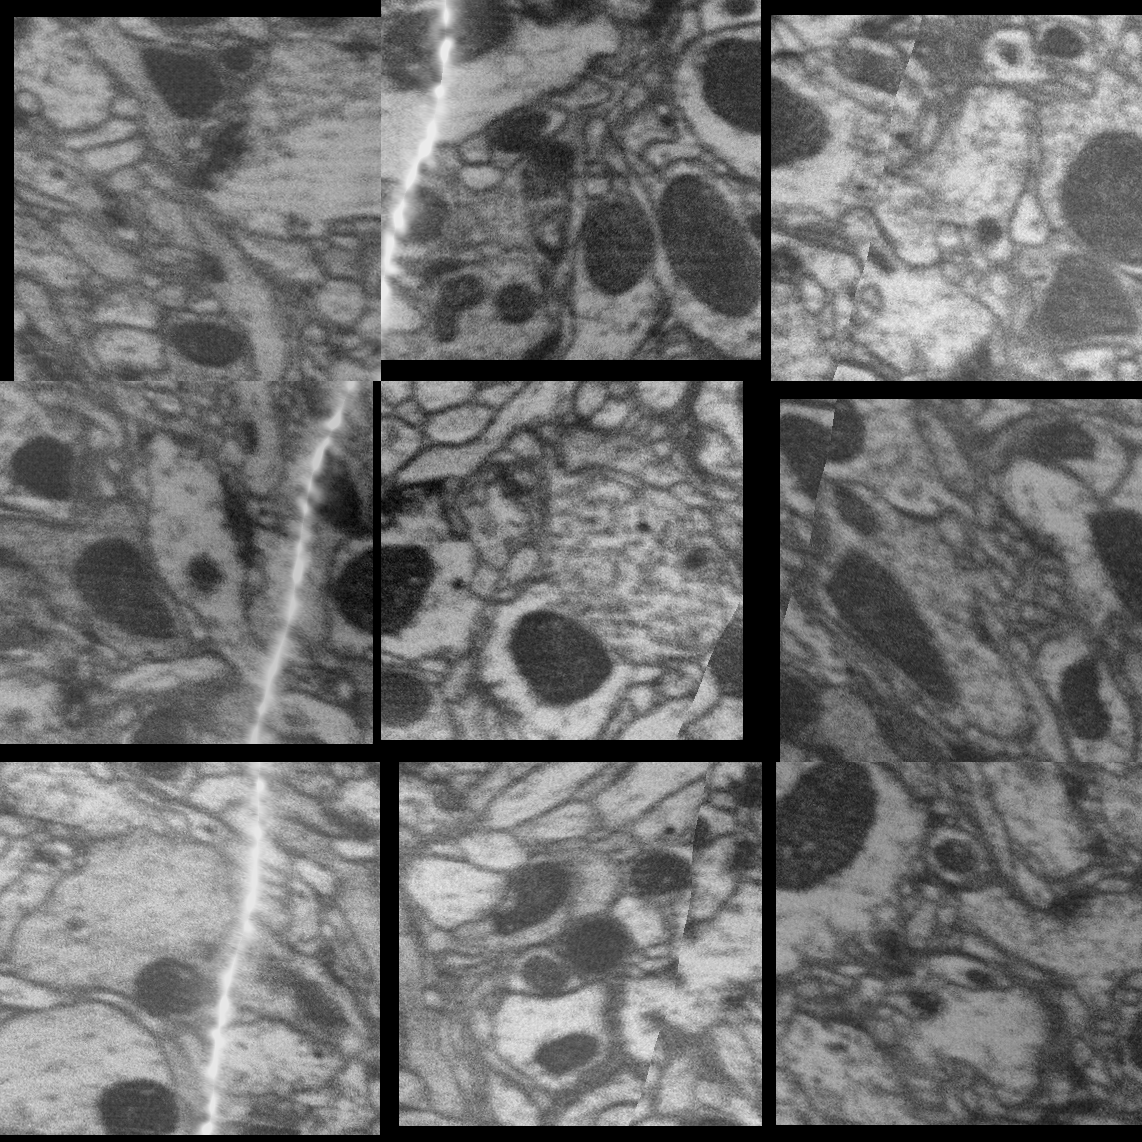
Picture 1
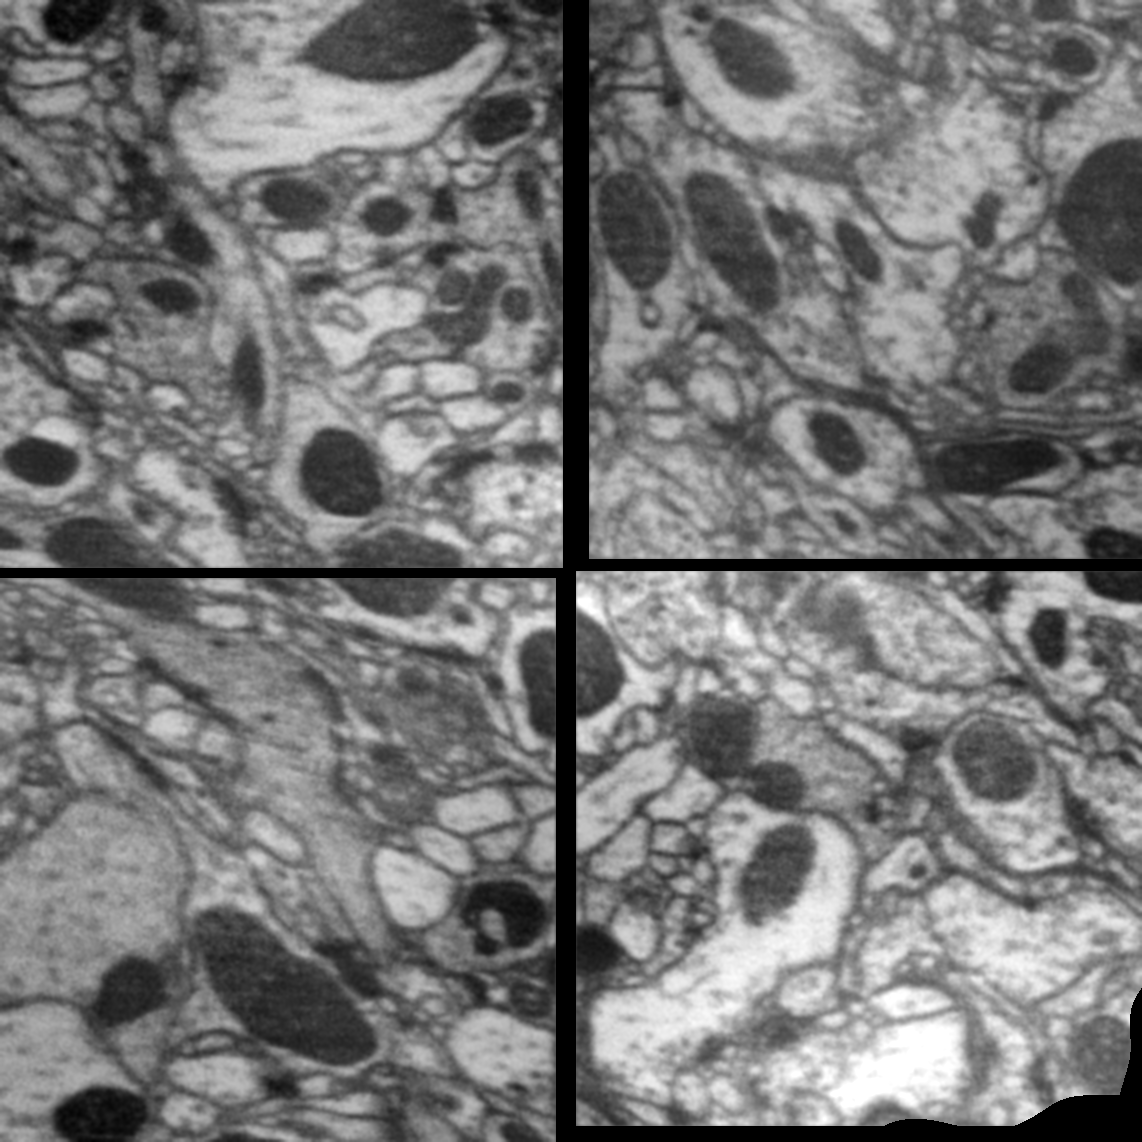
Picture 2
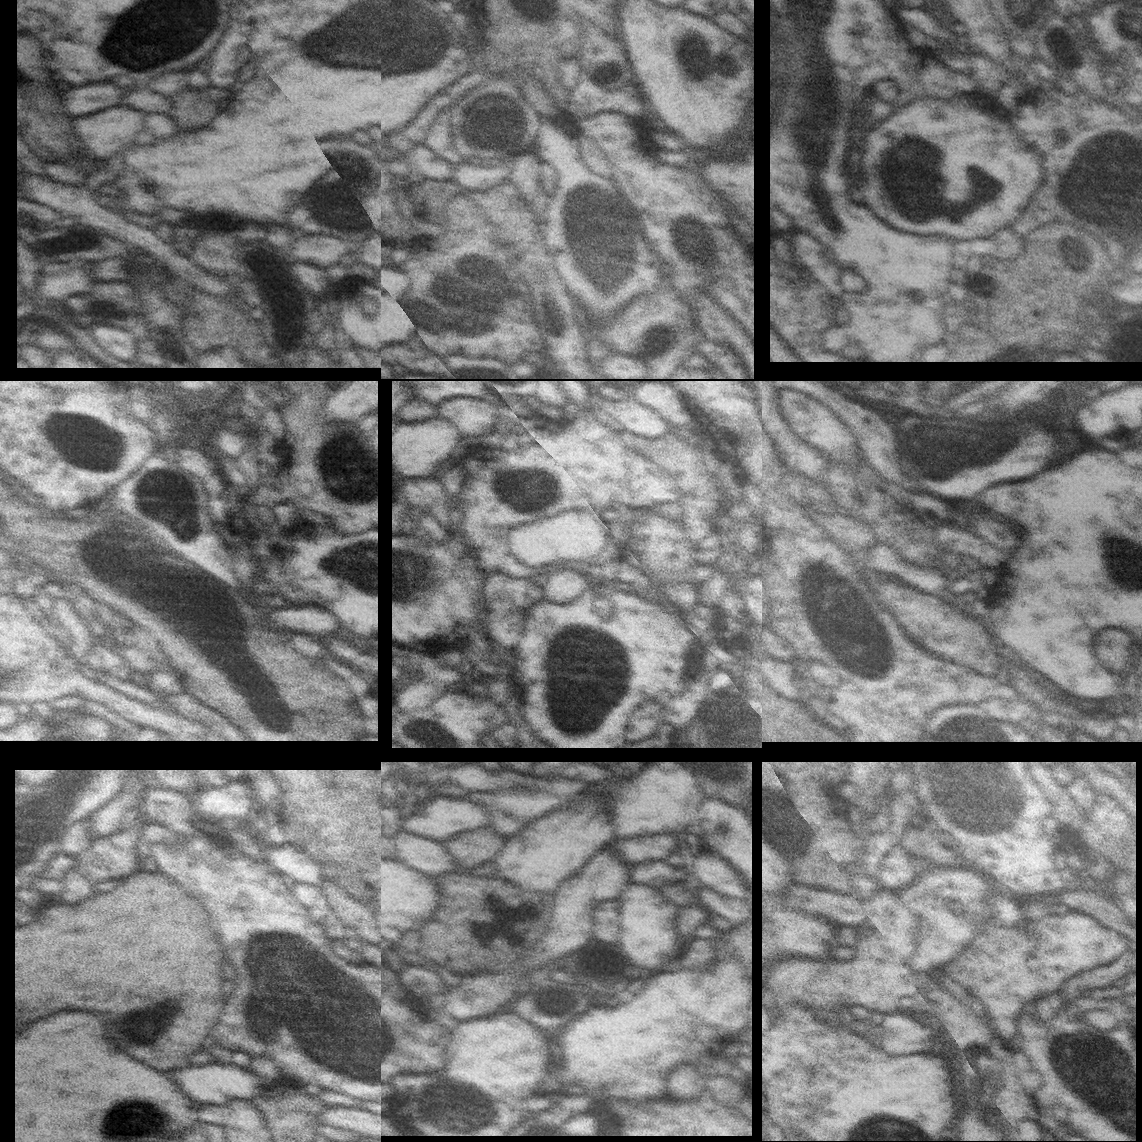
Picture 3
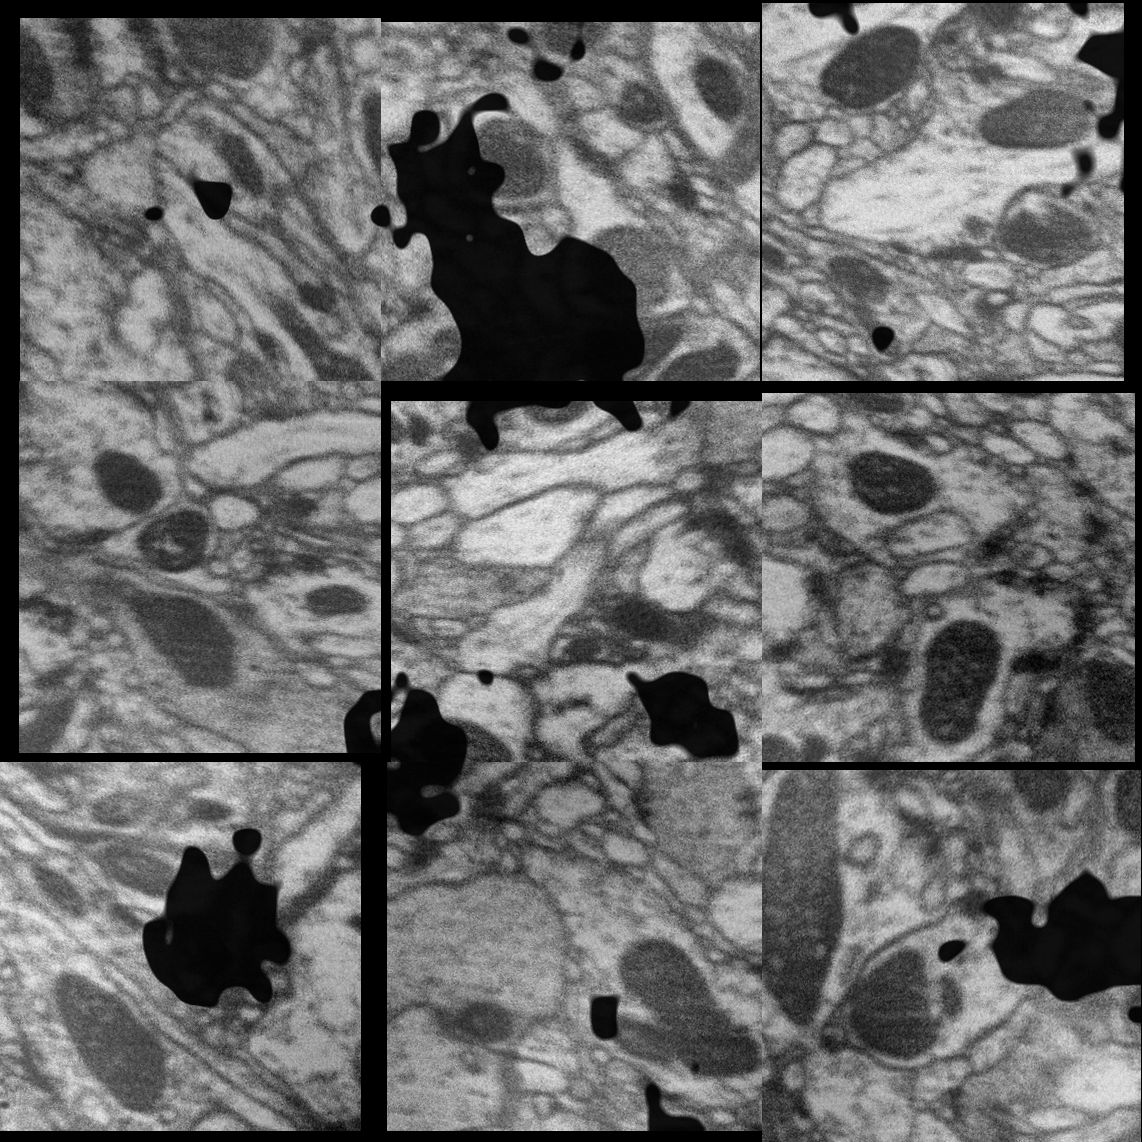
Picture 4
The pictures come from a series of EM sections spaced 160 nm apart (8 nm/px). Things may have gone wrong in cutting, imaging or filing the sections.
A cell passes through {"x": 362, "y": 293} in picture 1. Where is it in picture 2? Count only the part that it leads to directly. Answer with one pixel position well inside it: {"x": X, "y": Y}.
{"x": 296, "y": 245}

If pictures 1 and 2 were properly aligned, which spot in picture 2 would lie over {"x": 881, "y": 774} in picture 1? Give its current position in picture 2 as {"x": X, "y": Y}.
{"x": 832, "y": 808}

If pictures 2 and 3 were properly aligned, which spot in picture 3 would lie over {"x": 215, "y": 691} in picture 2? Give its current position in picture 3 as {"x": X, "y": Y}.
{"x": 253, "y": 714}

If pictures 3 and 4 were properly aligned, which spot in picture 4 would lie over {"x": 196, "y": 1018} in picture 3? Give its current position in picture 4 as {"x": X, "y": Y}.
{"x": 555, "y": 1010}

